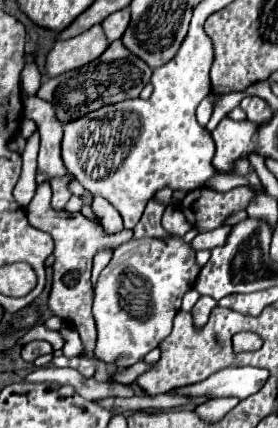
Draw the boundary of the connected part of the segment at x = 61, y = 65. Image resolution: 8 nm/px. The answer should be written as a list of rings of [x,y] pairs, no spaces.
[[[100,25],[90,27],[88,31],[72,37],[68,41],[56,41],[52,51],[46,57],[46,77],[58,77],[66,71],[78,69],[94,59],[98,59],[108,47],[106,35]]]

